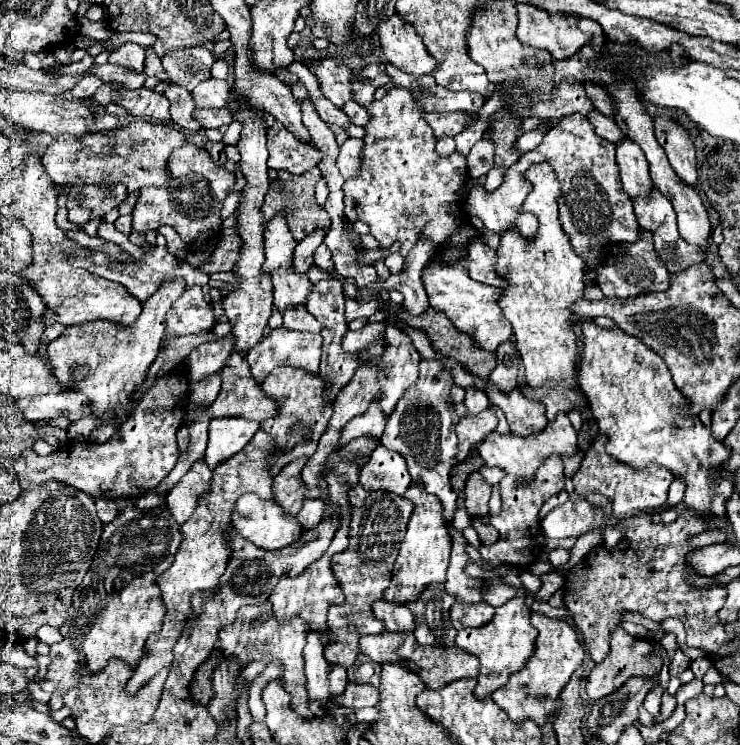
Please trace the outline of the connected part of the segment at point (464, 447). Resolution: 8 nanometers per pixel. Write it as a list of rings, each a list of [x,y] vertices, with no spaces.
[[[486,408],[480,414],[474,414],[474,416],[464,416],[456,426],[456,434],[460,440],[458,460],[464,460],[470,452],[470,448],[474,444],[482,442],[482,438],[486,438],[486,434],[490,434],[496,426],[498,426],[498,418],[490,408]]]

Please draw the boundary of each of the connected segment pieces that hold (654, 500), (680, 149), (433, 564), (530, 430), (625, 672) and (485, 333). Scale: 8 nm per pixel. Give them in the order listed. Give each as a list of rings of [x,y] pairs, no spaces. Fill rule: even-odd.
[[[598,435],[590,449],[586,452],[580,470],[572,478],[576,494],[604,494],[612,502],[612,512],[632,512],[632,510],[646,510],[652,506],[662,506],[668,496],[668,486],[672,484],[674,476],[664,466],[646,466],[646,470],[634,470],[624,466],[622,462],[610,458],[605,452],[607,438]]]
[[[656,118],[654,128],[656,128],[656,138],[666,150],[670,166],[674,168],[678,178],[682,178],[682,182],[686,182],[688,186],[696,186],[698,182],[696,150],[688,132],[670,118]]]
[[[420,482],[412,484],[410,490],[406,490],[406,494],[404,494],[408,500],[412,500],[414,512],[412,512],[412,518],[408,522],[406,538],[404,538],[400,552],[398,552],[398,558],[394,562],[390,586],[384,592],[384,598],[388,602],[398,602],[398,604],[416,602],[420,598],[422,590],[426,590],[426,586],[430,586],[432,582],[446,582],[452,538],[448,534],[446,520],[442,518],[440,500],[436,496],[430,496],[428,492],[420,490],[420,486],[422,486]]]
[[[488,384],[486,394],[488,394],[492,404],[502,408],[512,434],[518,434],[518,436],[538,434],[548,424],[548,418],[546,418],[546,412],[544,412],[544,404],[538,402],[538,400],[528,400],[516,388],[508,396],[504,396],[492,384]]]
[[[618,626],[618,630],[614,630],[614,634],[610,636],[610,654],[606,656],[604,662],[596,664],[586,678],[586,694],[592,700],[600,700],[612,694],[614,690],[618,690],[626,682],[628,676],[654,676],[656,678],[660,668],[662,668],[662,660],[654,656],[652,644],[644,638],[634,638],[626,634],[622,626]],[[646,654],[652,654],[652,658],[646,658]]]
[[[448,264],[426,266],[422,270],[422,282],[432,308],[444,312],[458,330],[470,334],[476,340],[476,344],[482,346],[484,350],[494,352],[502,342],[512,338],[512,326],[510,322],[506,322],[498,306],[498,298],[502,292],[496,286],[474,282],[462,266],[448,266]]]

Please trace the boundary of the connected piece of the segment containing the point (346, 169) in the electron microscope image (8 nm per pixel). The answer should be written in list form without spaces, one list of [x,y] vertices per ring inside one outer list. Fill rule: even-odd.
[[[348,138],[340,146],[338,156],[338,170],[344,176],[344,180],[358,176],[358,170],[362,170],[362,140]]]

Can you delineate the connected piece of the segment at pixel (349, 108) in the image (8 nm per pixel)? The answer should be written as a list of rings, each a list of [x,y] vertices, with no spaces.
[[[354,100],[346,102],[346,106],[344,106],[342,110],[348,114],[350,122],[352,122],[352,124],[356,124],[356,126],[366,126],[366,122],[370,120],[370,114],[368,114],[368,110],[366,110],[364,106],[358,106]]]

